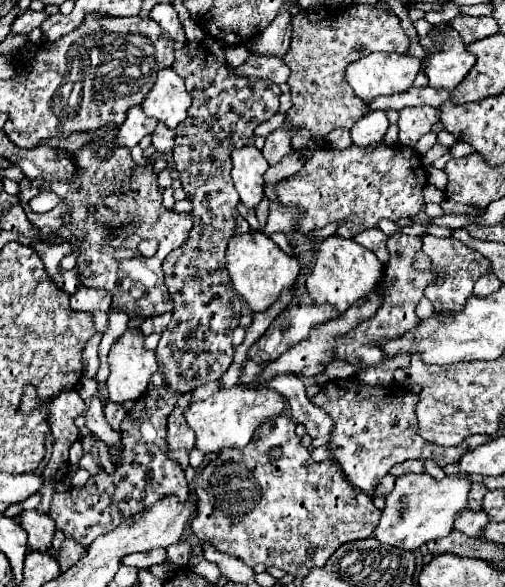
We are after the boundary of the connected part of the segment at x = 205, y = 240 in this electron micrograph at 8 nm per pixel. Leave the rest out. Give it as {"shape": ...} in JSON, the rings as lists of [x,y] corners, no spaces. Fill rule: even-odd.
{"shape":[[[186,43],[176,51],[172,69],[186,79],[186,89],[192,97],[188,117],[176,127],[172,165],[192,201],[194,231],[190,231],[190,243],[172,251],[162,263],[164,281],[174,299],[174,313],[156,349],[158,371],[150,379],[146,395],[136,401],[134,409],[128,411],[120,423],[124,435],[122,463],[116,465],[114,475],[100,469],[84,487],[72,487],[64,495],[52,497],[48,515],[64,535],[74,535],[84,547],[98,535],[118,527],[122,519],[144,511],[170,493],[180,499],[190,497],[182,467],[166,459],[166,415],[170,415],[180,395],[220,379],[234,355],[232,331],[240,319],[242,297],[234,291],[228,271],[224,269],[224,251],[232,235],[240,235],[250,227],[236,209],[240,199],[230,179],[230,153],[248,145],[254,129],[276,115],[280,87],[276,83],[230,75],[230,71],[206,51],[204,43]]]}

